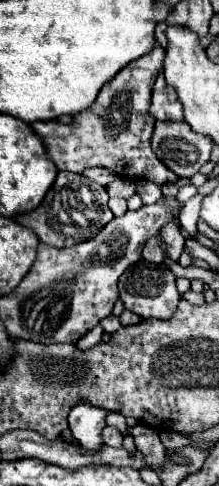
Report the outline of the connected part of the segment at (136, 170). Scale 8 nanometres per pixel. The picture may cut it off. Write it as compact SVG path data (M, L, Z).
M155 41L147 55L131 61L111 81L107 81L95 103L77 113L73 121L65 125L65 131L57 131L57 121L31 125L43 139L43 145L57 169L83 173L89 167L109 167L119 177L127 179L151 179L159 185L177 181L177 175L173 175L173 171L169 171L151 151L151 135L155 127L155 119L149 113L151 87L155 77L163 71L163 59L165 49Z

